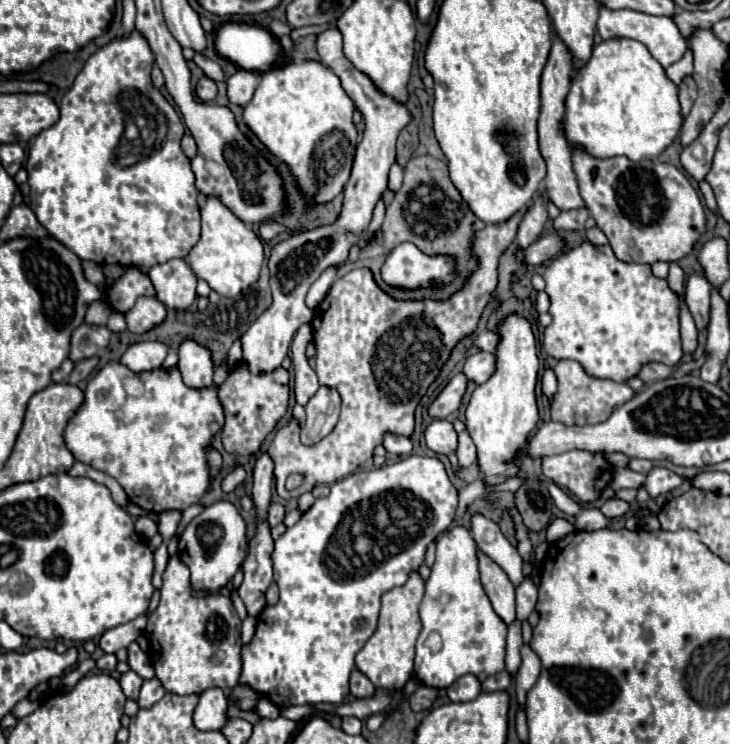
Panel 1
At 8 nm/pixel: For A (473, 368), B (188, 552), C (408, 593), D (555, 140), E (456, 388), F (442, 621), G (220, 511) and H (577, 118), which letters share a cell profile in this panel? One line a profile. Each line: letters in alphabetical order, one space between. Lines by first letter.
A
B G
C
D
E
F
H

